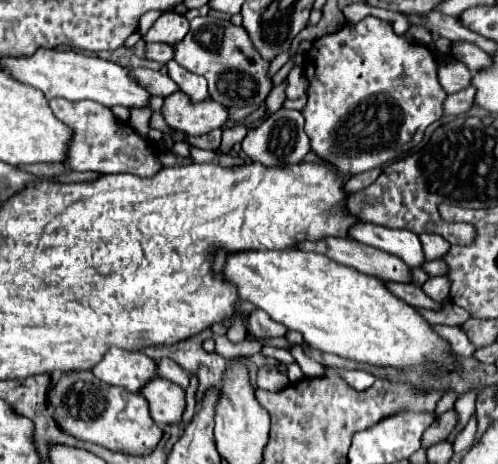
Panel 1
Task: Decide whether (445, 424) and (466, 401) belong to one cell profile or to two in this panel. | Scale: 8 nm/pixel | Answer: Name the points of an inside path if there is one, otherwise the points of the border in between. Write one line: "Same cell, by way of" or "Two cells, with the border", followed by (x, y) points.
Two cells, with the border (448, 439), (448, 436), (456, 429), (456, 426), (458, 425), (458, 412), (456, 412), (456, 409), (454, 408)

